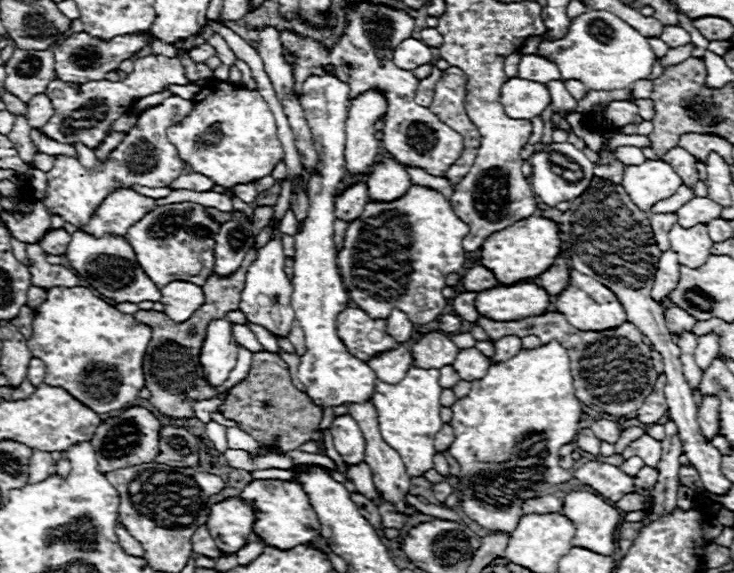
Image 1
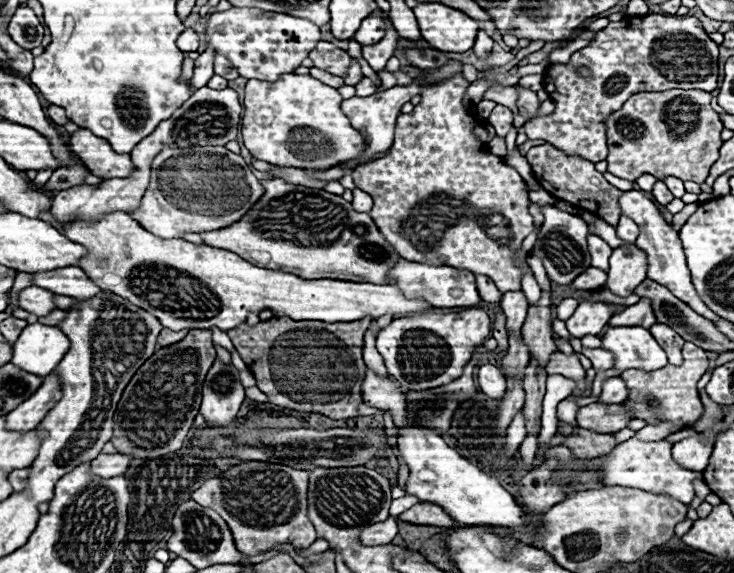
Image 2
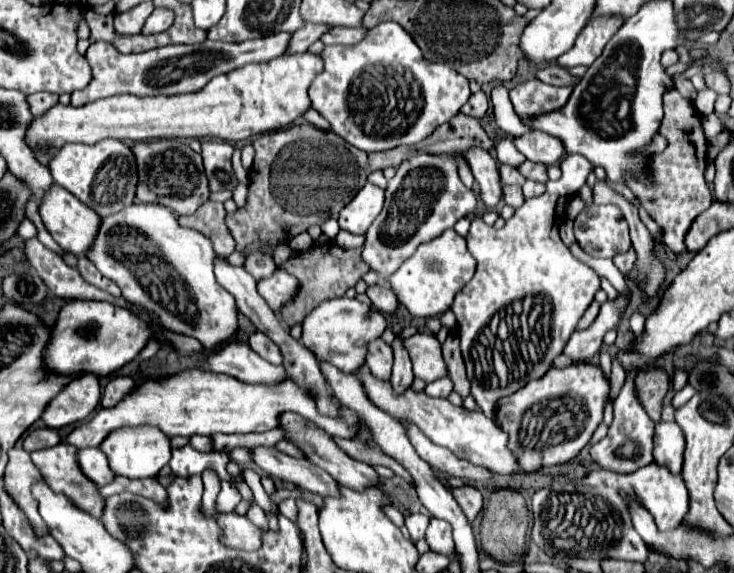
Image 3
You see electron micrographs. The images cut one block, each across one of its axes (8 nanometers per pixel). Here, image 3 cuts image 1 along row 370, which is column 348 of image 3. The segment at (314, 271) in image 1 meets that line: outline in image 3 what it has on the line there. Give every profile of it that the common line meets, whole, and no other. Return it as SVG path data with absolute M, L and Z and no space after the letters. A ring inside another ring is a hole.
M332 298L318 304L302 322L300 342L316 356L316 360L330 362L342 372L356 372L366 356L366 346L370 340L378 338L386 328L384 316L374 310L374 306L366 306L356 298Z

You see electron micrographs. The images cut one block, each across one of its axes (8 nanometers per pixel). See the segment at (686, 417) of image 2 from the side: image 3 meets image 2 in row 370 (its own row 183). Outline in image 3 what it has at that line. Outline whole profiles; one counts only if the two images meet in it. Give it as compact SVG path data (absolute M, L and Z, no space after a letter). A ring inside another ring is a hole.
M668 90L664 94L664 122L658 134L666 138L668 146L662 154L654 154L648 160L652 186L646 186L644 182L636 180L632 174L624 174L624 184L634 192L634 196L640 200L642 208L646 208L652 220L662 226L664 242L676 254L682 254L686 250L684 236L690 224L694 222L694 218L702 214L704 210L708 210L708 206L712 204L712 194L710 194L708 184L704 182L708 140L704 136L702 122L700 122L694 102L682 98L678 90Z

